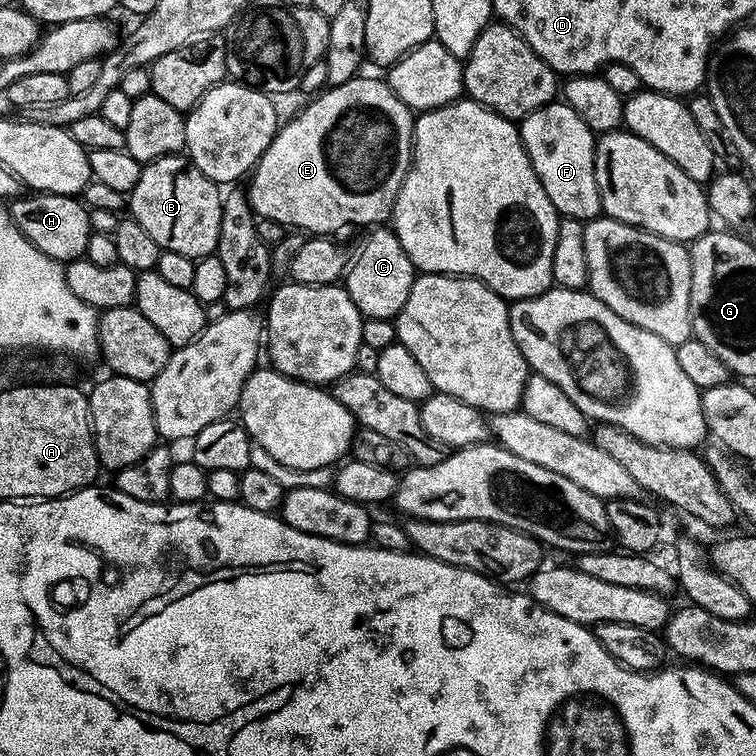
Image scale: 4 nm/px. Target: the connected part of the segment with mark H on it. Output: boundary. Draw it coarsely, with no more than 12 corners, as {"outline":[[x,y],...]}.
{"outline":[[24,194],[12,221],[42,254],[81,259],[92,227],[77,197]]}

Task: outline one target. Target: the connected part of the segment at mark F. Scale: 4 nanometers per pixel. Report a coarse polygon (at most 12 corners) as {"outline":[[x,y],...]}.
{"outline":[[569,104],[519,121],[546,198],[561,217],[601,215],[594,140]]}

